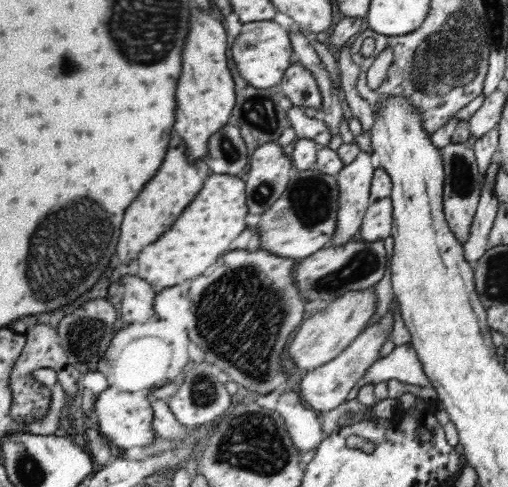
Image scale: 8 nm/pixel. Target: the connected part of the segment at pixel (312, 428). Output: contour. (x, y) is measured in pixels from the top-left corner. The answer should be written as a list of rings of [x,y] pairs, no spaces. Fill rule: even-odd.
[[[281,393],[275,409],[280,415],[299,453],[317,450],[323,442],[322,419],[317,411],[303,403],[299,393]]]

